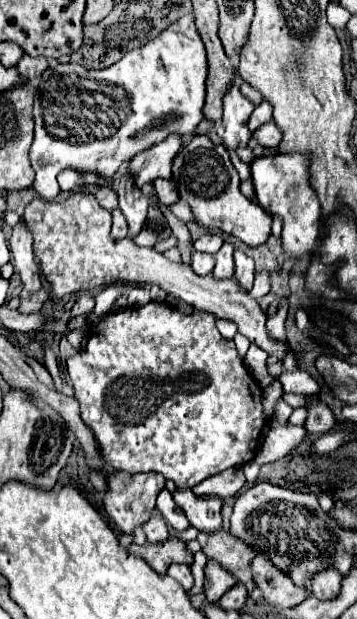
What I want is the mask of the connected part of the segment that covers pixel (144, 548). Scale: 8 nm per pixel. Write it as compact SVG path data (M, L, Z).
M169 537L167 541L161 543L143 543L143 545L131 545L129 553L143 557L159 575L165 575L171 563L185 563L191 565L193 563L193 553L187 549L187 543L177 539L177 537Z

